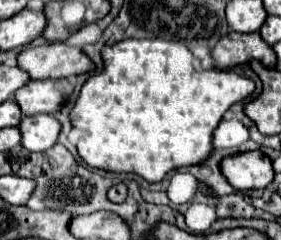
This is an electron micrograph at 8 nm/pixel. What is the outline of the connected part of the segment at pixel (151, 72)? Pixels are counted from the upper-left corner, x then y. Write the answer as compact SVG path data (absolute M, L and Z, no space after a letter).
M127 38L103 50L103 70L89 76L69 112L73 128L81 130L77 152L91 168L103 168L107 172L135 172L147 182L159 182L175 168L205 162L211 152L213 130L223 114L231 104L247 98L253 90L255 82L233 70L205 70L187 50L183 40Z

